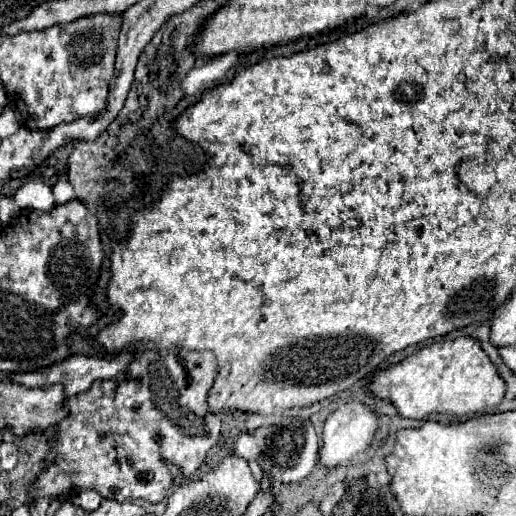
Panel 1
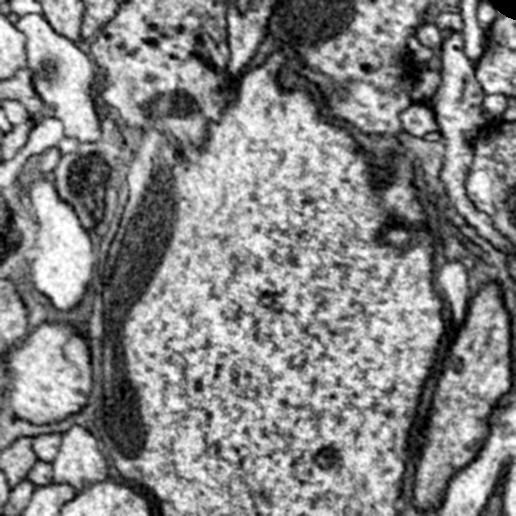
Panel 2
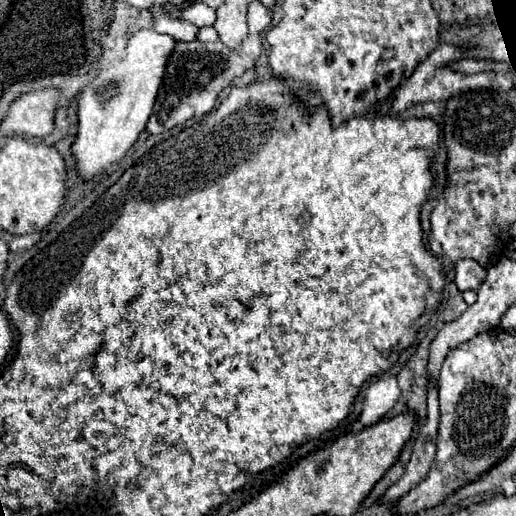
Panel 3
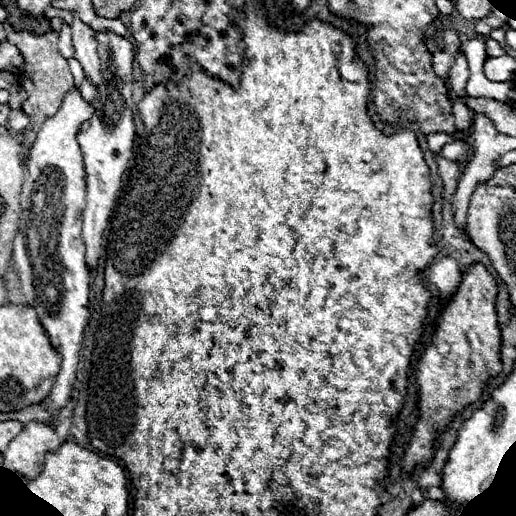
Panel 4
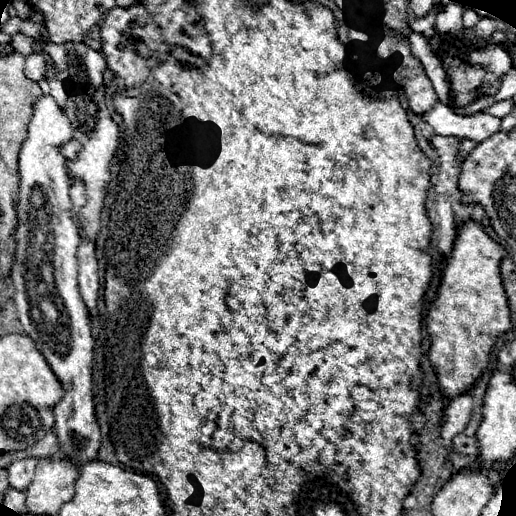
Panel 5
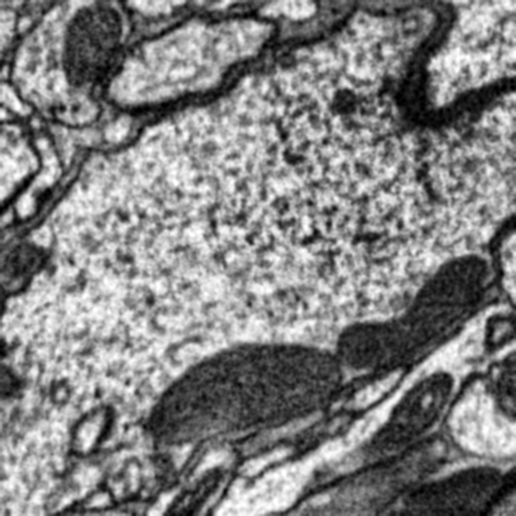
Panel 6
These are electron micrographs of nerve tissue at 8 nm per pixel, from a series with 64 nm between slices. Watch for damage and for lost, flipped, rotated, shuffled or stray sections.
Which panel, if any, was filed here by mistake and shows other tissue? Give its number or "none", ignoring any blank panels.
none

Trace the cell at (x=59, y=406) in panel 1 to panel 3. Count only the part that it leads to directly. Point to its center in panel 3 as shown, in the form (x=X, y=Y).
(x=468, y=65)

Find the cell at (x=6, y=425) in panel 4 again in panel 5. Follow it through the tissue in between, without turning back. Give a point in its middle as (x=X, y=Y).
(x=20, y=473)

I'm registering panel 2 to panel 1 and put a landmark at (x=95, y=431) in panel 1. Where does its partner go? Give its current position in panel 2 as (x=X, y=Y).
(x=184, y=30)

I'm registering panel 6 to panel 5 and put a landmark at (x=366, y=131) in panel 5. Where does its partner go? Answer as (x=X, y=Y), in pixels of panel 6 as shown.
(x=99, y=225)

